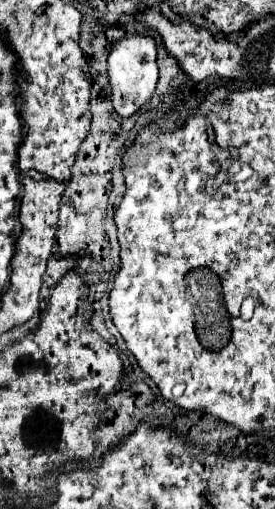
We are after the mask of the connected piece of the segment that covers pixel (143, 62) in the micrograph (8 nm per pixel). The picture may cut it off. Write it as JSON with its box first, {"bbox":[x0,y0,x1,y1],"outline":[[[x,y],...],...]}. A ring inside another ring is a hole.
{"bbox":[107,35,157,117],"outline":[[[129,35],[121,39],[119,43],[113,45],[109,59],[107,59],[107,69],[109,69],[109,85],[111,85],[111,103],[113,109],[121,117],[131,117],[137,113],[153,95],[155,85],[157,85],[157,49],[155,41],[147,35]]]}

